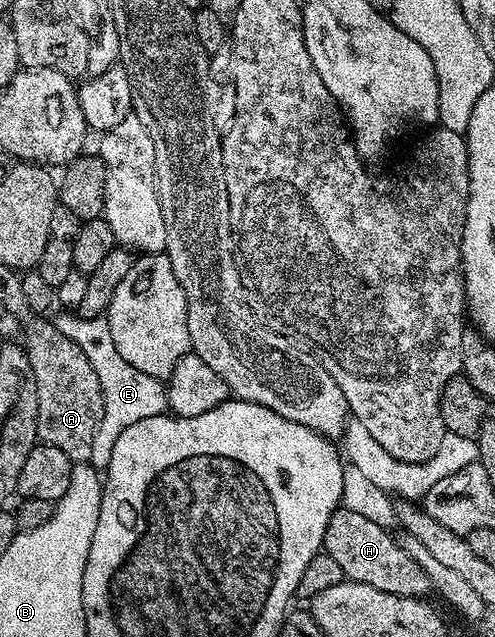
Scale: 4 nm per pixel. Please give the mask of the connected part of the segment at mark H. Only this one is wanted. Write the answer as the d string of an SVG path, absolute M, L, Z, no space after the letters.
M341 507L334 510L322 540L322 549L336 559L345 580L364 583L376 587L376 591L401 597L425 598L431 592L428 575L411 556L405 554L395 534L372 523L372 519L364 519L364 515L356 515L356 511Z

